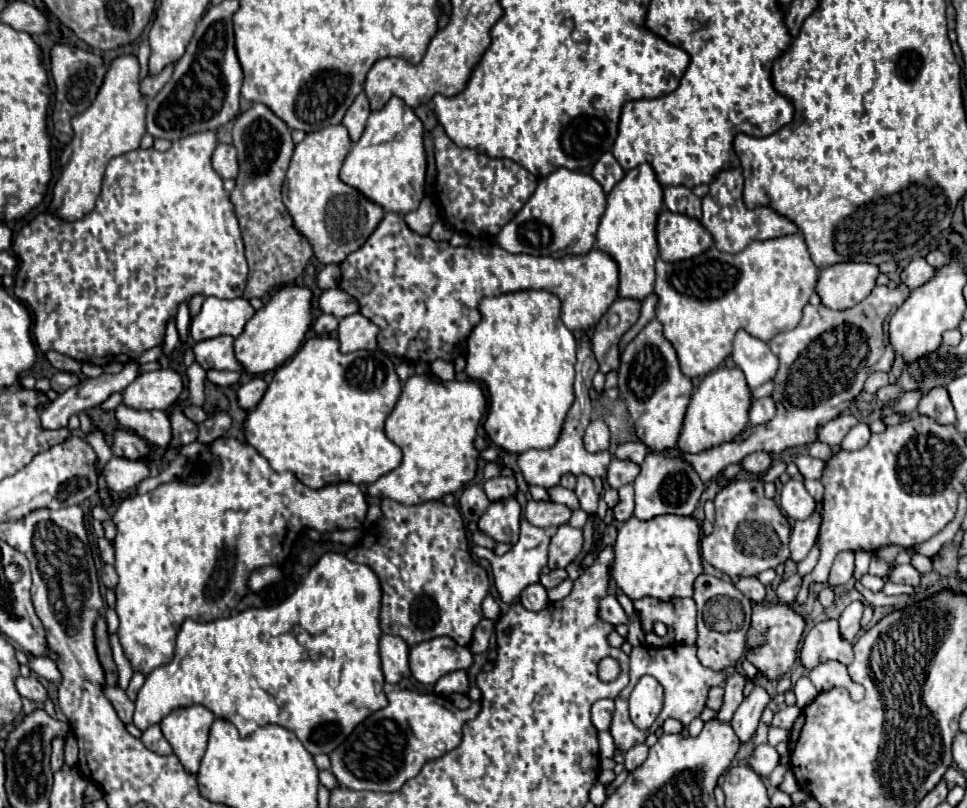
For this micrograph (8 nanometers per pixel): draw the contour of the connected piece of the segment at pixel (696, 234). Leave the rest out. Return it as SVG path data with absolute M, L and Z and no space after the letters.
M662 210L658 218L658 248L664 262L678 262L700 256L712 246L712 234L700 220Z

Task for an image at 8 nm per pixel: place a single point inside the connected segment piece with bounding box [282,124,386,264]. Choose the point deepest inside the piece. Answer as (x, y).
(337, 219)

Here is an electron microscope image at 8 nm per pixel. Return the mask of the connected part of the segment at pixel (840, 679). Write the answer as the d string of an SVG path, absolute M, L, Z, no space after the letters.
M830 660L830 662L824 662L820 666L816 666L808 678L812 680L812 684L816 686L818 692L824 692L824 690L832 690L832 688L848 688L850 686L850 676L848 676L848 670L844 664L836 662L836 660Z

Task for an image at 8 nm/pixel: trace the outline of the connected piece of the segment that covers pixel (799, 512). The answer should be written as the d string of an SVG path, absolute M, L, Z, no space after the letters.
M790 478L780 492L780 508L792 520L804 520L814 512L814 498L806 492L802 480Z

